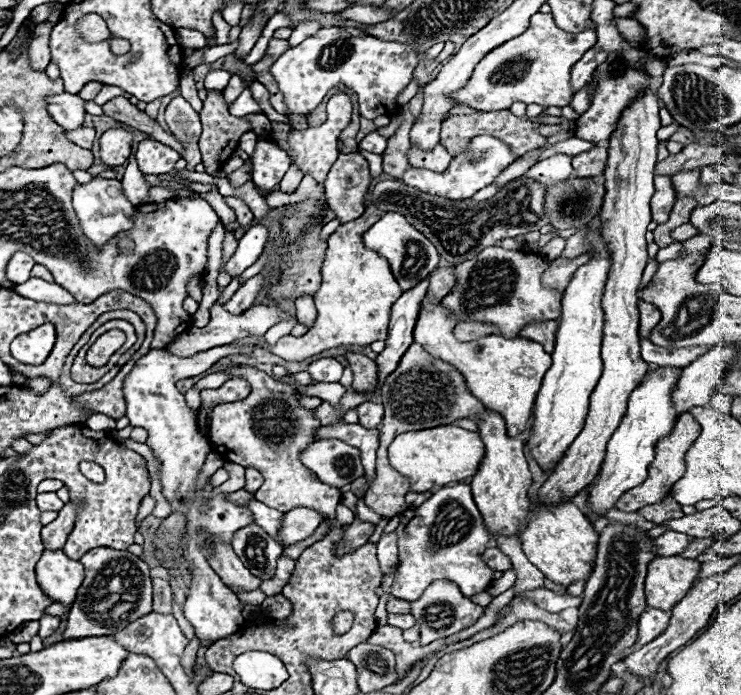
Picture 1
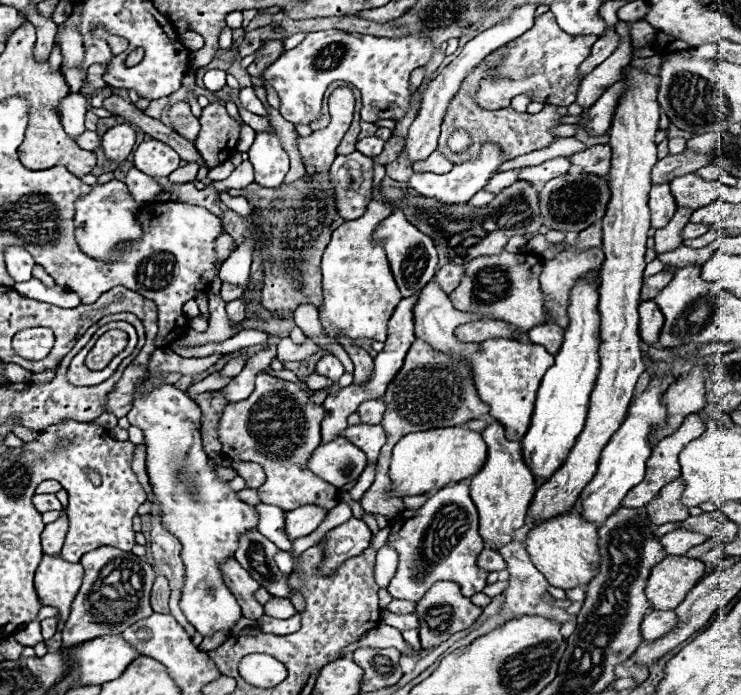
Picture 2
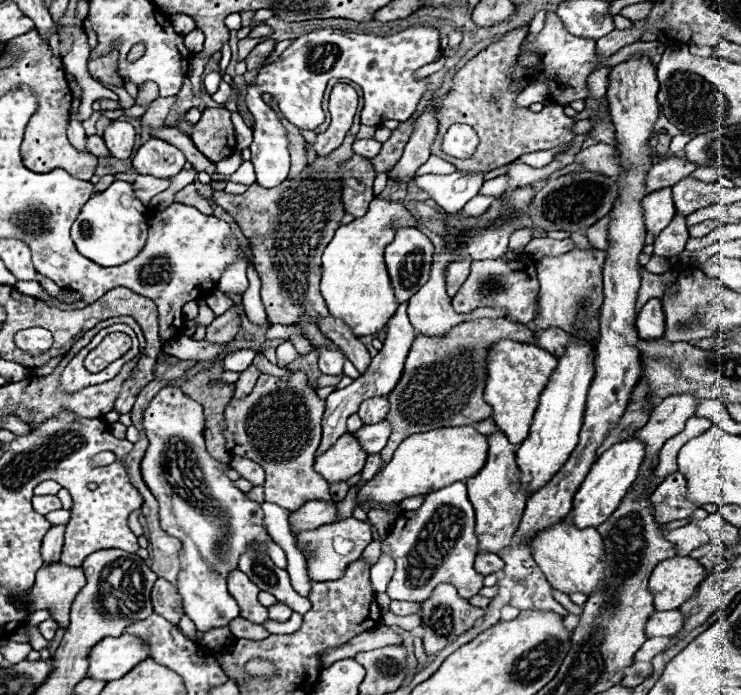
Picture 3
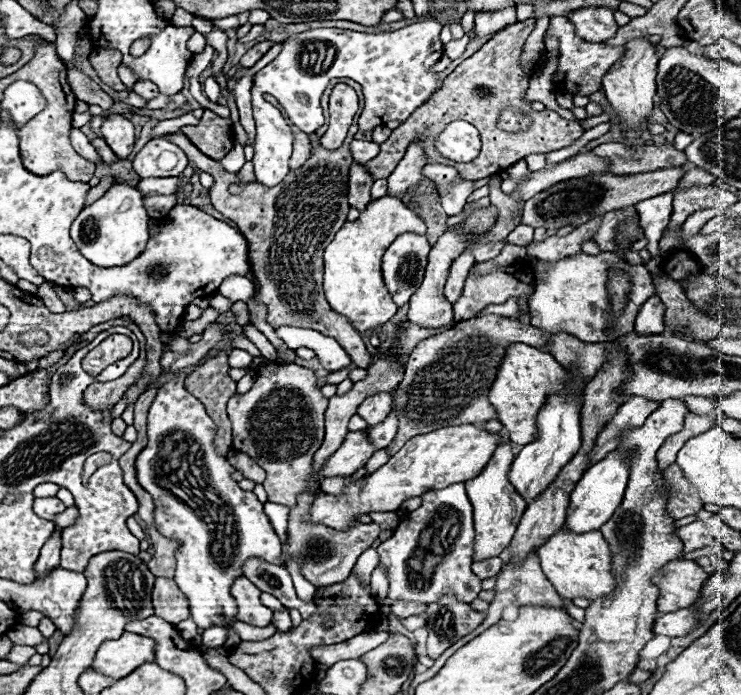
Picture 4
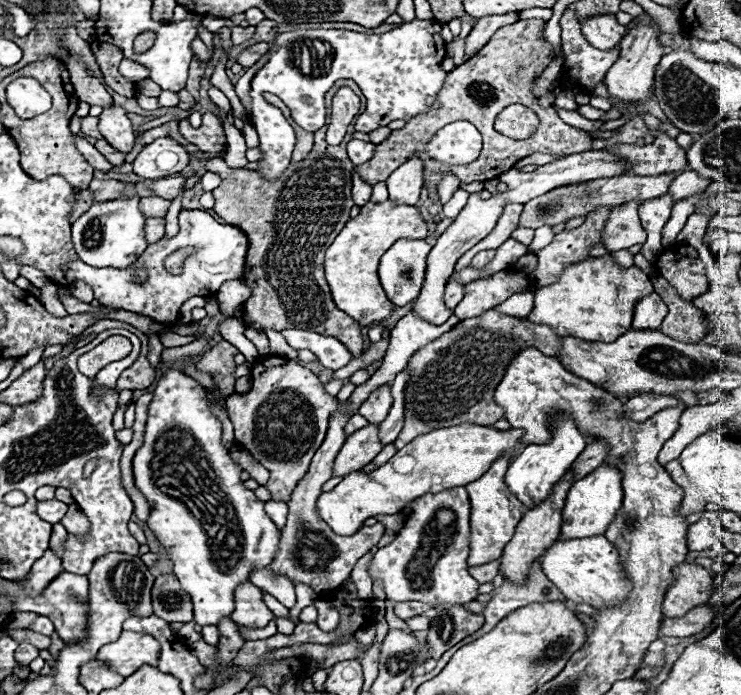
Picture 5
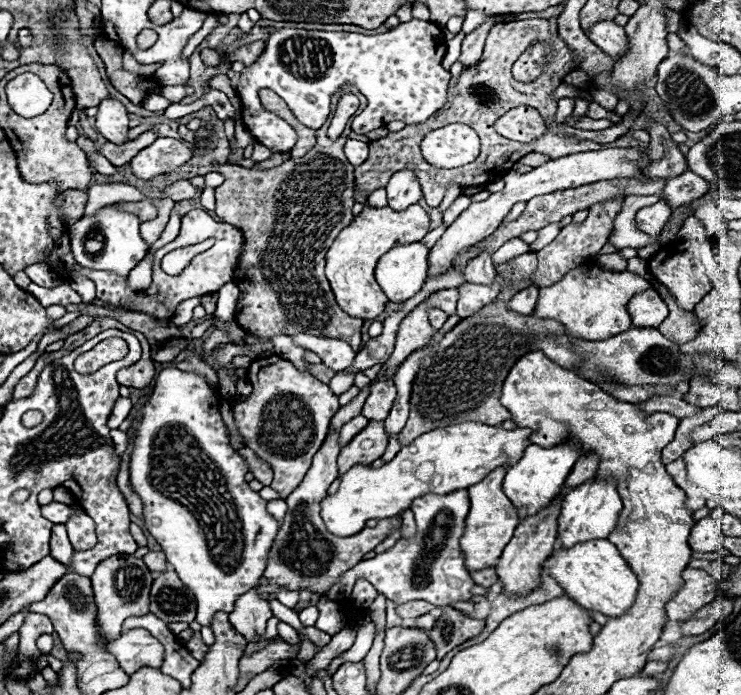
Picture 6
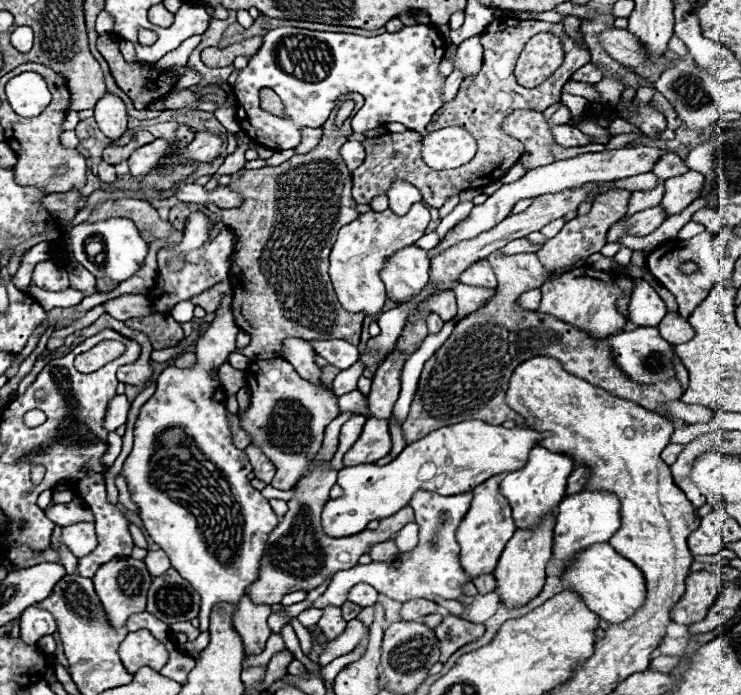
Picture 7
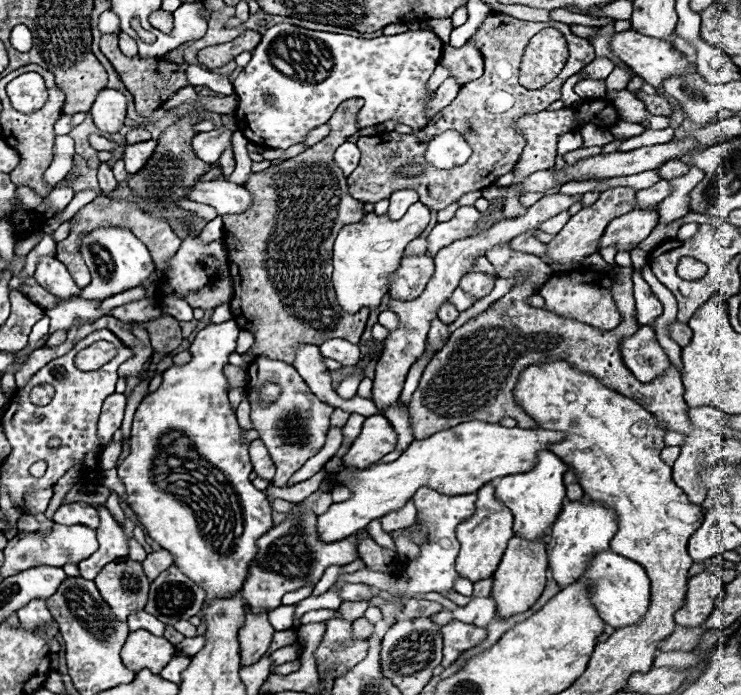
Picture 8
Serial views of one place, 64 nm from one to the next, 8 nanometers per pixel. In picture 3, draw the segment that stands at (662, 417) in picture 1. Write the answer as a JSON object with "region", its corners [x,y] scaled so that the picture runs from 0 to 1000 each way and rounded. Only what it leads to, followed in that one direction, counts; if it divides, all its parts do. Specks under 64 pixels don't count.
{"region":[[[856,627],[821,645],[804,662],[804,668],[796,673],[796,679],[791,682],[791,691],[783,696],[780,708],[775,711],[775,719],[772,719],[772,751],[775,751],[775,757],[804,760],[812,751],[818,751],[823,745],[823,740],[837,728],[848,702],[856,696],[856,691],[861,685],[861,673],[866,668],[866,659],[869,659],[869,642]]]}

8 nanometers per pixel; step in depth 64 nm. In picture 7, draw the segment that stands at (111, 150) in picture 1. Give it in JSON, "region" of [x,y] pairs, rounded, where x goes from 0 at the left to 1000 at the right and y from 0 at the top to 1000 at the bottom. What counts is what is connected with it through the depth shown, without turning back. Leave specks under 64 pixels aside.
{"region":[[[143,132],[127,153],[127,170],[132,184],[148,201],[159,201],[170,187],[170,153],[165,141],[151,132]]]}

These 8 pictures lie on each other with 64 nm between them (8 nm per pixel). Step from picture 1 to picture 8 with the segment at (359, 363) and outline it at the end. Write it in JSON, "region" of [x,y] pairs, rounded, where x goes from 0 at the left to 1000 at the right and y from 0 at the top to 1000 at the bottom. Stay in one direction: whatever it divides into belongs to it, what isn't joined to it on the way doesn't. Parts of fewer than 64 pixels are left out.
{"region":[[[472,141],[462,147],[443,173],[448,187],[435,204],[424,207],[421,213],[391,230],[383,230],[375,239],[364,239],[348,250],[337,250],[329,271],[340,279],[343,294],[329,308],[302,311],[302,348],[308,357],[310,397],[316,403],[316,417],[318,417],[310,443],[316,446],[313,455],[321,463],[321,469],[345,483],[345,495],[343,501],[337,501],[337,506],[345,512],[356,509],[367,518],[381,518],[394,527],[402,495],[435,495],[445,486],[464,486],[475,495],[483,495],[494,472],[499,443],[489,443],[483,452],[467,452],[456,440],[445,403],[448,354],[451,342],[456,340],[456,331],[462,331],[462,325],[472,319],[486,319],[494,311],[489,299],[491,294],[478,291],[478,285],[470,279],[470,265],[462,245],[453,236],[448,236],[451,216],[462,204],[467,204],[470,196],[483,190],[480,167],[489,153],[491,153],[489,141]]]}

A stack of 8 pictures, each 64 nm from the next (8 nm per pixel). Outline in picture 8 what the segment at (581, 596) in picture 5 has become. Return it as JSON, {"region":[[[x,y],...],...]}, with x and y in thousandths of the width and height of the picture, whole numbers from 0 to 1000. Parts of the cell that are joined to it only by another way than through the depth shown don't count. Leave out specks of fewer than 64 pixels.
{"region":[[[826,791],[810,794],[799,803],[796,814],[791,817],[783,835],[799,835],[799,869],[804,872],[810,889],[826,904],[858,901],[872,886],[877,869],[877,835],[872,820],[856,806],[829,797]]]}

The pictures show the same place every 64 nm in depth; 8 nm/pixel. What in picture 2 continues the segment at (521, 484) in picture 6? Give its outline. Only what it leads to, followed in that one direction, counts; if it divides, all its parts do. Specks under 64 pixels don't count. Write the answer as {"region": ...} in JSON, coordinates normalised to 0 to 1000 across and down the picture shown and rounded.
{"region":[[[785,400],[772,423],[767,440],[769,466],[761,481],[756,506],[748,512],[748,527],[737,535],[726,570],[723,590],[718,596],[718,610],[704,633],[704,662],[723,691],[737,691],[758,665],[780,624],[785,622],[791,596],[794,596],[794,570],[804,550],[810,521],[807,521],[807,495],[810,495],[810,452],[807,452],[807,420],[799,400]]]}

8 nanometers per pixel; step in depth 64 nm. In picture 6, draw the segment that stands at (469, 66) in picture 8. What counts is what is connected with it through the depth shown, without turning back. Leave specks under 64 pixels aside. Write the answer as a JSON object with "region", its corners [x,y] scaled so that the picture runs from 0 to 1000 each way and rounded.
{"region":[[[667,23],[661,32],[650,35],[642,46],[632,49],[632,52],[623,58],[623,78],[621,78],[618,86],[623,89],[626,98],[645,92],[645,83],[650,81],[650,66],[653,66],[653,58],[656,58],[661,40],[669,37],[669,35],[675,35],[675,32],[686,32],[686,29],[694,29],[694,26],[691,26],[691,23]]]}

